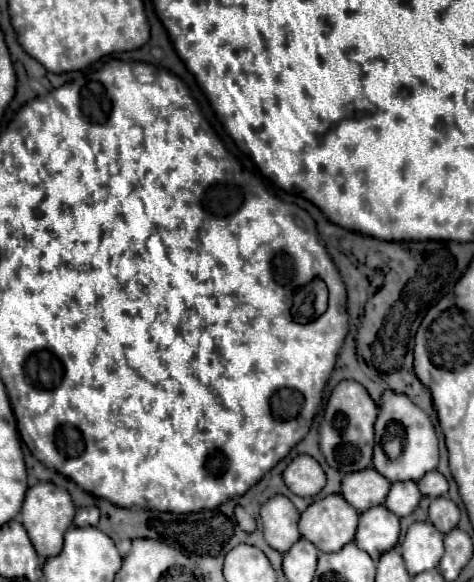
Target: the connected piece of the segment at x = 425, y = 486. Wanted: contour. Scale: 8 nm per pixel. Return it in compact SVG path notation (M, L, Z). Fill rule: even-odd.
M433 471L433 473L427 473L419 483L419 491L421 491L421 495L425 495L425 497L431 497L431 499L435 499L435 497L443 497L443 495L447 495L447 489L449 489L449 485L447 485L447 481L445 481L445 477L439 473L439 471Z

